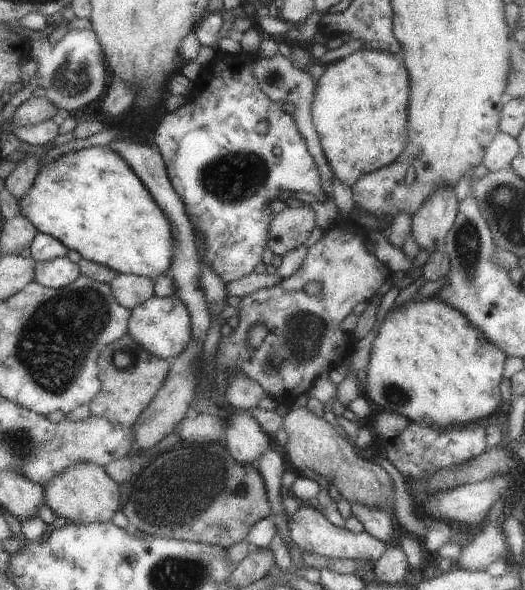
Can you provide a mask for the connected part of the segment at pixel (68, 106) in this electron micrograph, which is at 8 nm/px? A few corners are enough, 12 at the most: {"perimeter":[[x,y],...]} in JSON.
{"perimeter":[[90,28],[30,41],[43,96],[70,115],[102,95]]}

